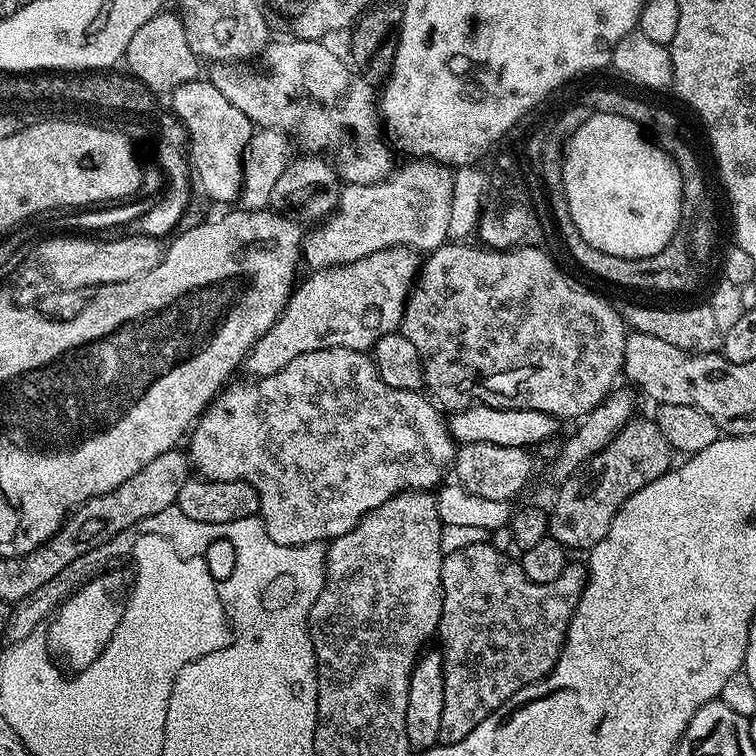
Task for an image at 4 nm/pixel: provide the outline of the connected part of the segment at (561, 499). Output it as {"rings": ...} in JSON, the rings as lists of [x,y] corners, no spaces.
{"rings":[[[655,419],[629,420],[627,426],[597,456],[592,457],[586,468],[592,480],[586,481],[584,488],[576,492],[577,481],[572,478],[559,485],[556,505],[550,508],[549,533],[569,550],[590,550],[606,538],[606,530],[610,530],[610,522],[614,522],[614,514],[618,514],[622,502],[626,502],[630,494],[638,494],[642,486],[650,486],[654,478],[662,478],[662,474],[673,467],[672,456],[674,450],[666,442],[662,430],[658,430]]]}

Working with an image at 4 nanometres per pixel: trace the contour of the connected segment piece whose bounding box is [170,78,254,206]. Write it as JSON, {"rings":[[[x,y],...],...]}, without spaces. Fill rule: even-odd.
{"rings":[[[197,78],[178,86],[170,94],[171,111],[188,131],[190,162],[199,171],[202,187],[215,196],[214,205],[235,201],[244,181],[244,151],[254,135],[254,125],[230,98],[216,89],[208,78]]]}

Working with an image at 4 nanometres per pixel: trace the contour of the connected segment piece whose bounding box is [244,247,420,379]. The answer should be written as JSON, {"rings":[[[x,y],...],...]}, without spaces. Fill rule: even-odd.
{"rings":[[[392,247],[338,267],[315,269],[293,289],[282,315],[253,346],[244,363],[251,377],[269,377],[302,354],[330,348],[368,352],[401,324],[420,258],[411,248]]]}

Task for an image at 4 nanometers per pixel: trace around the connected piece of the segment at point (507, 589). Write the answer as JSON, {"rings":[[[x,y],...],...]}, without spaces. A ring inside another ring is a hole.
{"rings":[[[491,542],[464,544],[447,553],[442,566],[442,618],[438,633],[439,651],[444,654],[444,705],[440,744],[462,742],[478,722],[482,722],[498,706],[526,686],[536,684],[550,675],[564,649],[572,615],[580,601],[588,569],[583,563],[570,562],[554,582],[530,582],[519,559],[494,550]]]}

